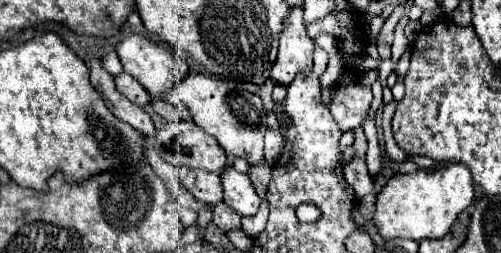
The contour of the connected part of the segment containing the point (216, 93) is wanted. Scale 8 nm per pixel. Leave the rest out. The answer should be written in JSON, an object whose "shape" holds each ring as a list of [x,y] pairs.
{"shape":[[[187,75],[179,87],[165,95],[165,101],[177,103],[183,101],[187,109],[193,115],[193,123],[199,125],[205,133],[217,139],[217,143],[223,147],[227,157],[241,157],[249,165],[265,163],[265,109],[261,103],[261,97],[257,93],[251,93],[245,89],[239,81],[223,81],[223,79],[211,79],[205,75]]]}

